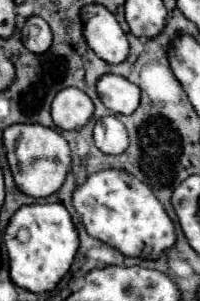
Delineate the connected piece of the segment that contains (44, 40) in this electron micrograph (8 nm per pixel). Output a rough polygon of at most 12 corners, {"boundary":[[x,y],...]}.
{"boundary":[[29,17],[21,41],[31,53],[51,47],[45,19]]}

